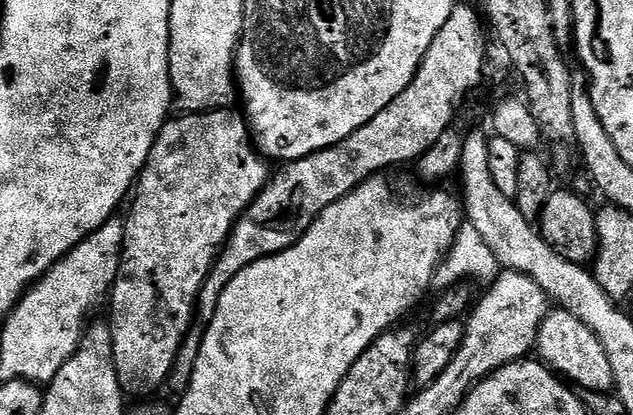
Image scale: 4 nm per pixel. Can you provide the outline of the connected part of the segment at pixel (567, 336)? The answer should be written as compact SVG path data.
M549 310L540 326L535 350L540 351L539 358L553 372L563 376L569 384L586 391L608 393L613 390L610 357L606 357L606 349L602 349L594 332L586 325L582 325L582 321L578 321L578 317L574 317L570 312Z

